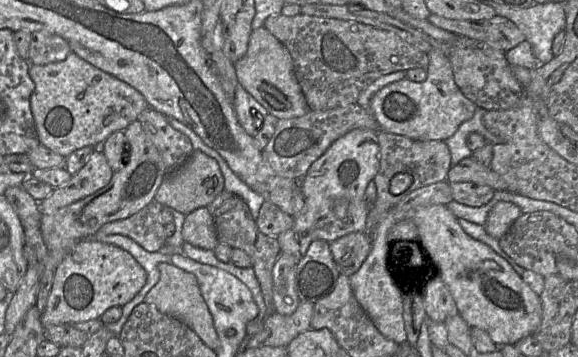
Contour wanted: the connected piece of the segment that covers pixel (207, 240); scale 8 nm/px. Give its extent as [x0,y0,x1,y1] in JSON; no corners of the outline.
[182,207,218,250]

